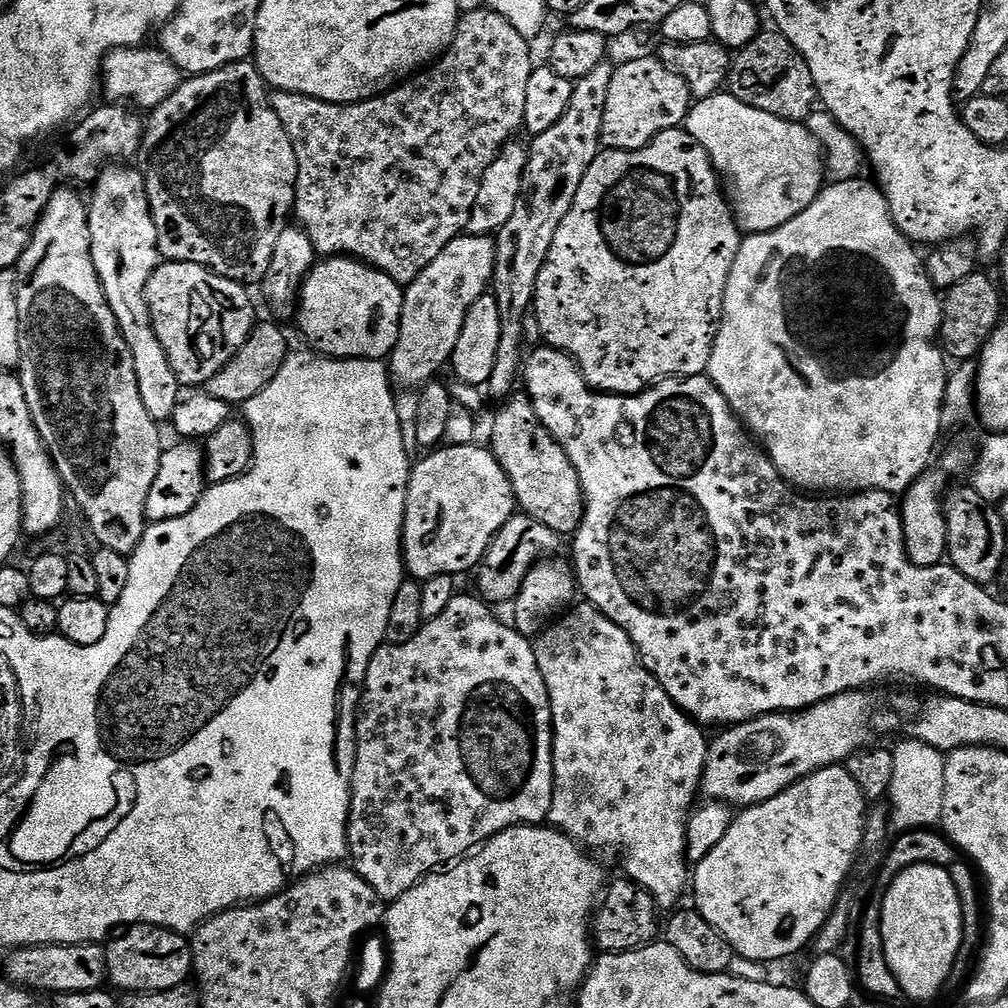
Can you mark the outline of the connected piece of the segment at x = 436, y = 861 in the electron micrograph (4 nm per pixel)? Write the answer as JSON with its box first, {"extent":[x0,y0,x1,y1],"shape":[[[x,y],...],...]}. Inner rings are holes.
{"extent":[348,594,552,902],"shape":[[[458,594],[438,614],[438,618],[424,622],[410,642],[380,645],[370,658],[366,678],[360,689],[356,710],[356,757],[352,771],[352,801],[348,811],[348,856],[351,867],[386,902],[402,898],[406,890],[419,884],[426,876],[467,857],[473,850],[488,843],[507,828],[540,826],[547,821],[552,801],[552,707],[538,670],[536,649],[529,637],[517,632],[511,623],[496,620],[491,607],[475,595]]]}

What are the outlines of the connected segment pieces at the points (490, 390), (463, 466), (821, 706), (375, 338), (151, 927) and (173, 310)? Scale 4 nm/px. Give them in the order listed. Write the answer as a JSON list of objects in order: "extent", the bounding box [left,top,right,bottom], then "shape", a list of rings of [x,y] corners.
[{"extent":[486,62,614,402],"shape":[[[605,62],[594,66],[586,78],[575,81],[566,114],[562,114],[550,130],[531,141],[533,144],[527,149],[528,161],[514,214],[494,236],[496,257],[490,295],[496,299],[500,315],[500,341],[498,358],[494,358],[494,370],[488,379],[486,392],[496,402],[513,395],[515,388],[512,387],[518,384],[522,372],[520,348],[525,347],[524,326],[534,308],[538,274],[542,274],[542,266],[550,254],[550,246],[554,246],[554,234],[558,234],[562,218],[566,218],[570,206],[574,206],[574,194],[578,194],[586,170],[590,170],[594,158],[602,150],[600,127],[606,114],[606,97],[610,95],[610,78],[614,71],[610,64]]]},{"extent":[400,442,517,582],"shape":[[[473,442],[440,446],[429,451],[425,460],[417,459],[411,465],[400,546],[404,550],[404,567],[413,581],[423,582],[435,576],[455,577],[456,572],[471,573],[486,554],[498,530],[502,530],[502,526],[506,526],[508,519],[517,511],[510,478],[506,478],[495,454],[487,447],[479,448],[478,445]]]},{"extent":[700,690,872,810],"shape":[[[868,690],[843,692],[829,700],[823,700],[795,714],[770,712],[767,716],[755,716],[745,724],[731,725],[717,740],[708,746],[708,757],[704,777],[700,779],[700,792],[708,800],[719,800],[722,804],[743,810],[761,804],[797,784],[803,776],[809,776],[823,768],[843,765],[849,756],[860,751],[872,736],[872,695]]]},{"extent":[298,256,404,360],"shape":[[[347,256],[313,264],[300,289],[298,321],[311,351],[334,360],[384,360],[391,357],[400,333],[404,288],[384,272]]]},{"extent":[106,924,193,994],"shape":[[[134,924],[117,936],[106,948],[107,983],[113,984],[113,989],[121,988],[124,994],[161,992],[176,988],[193,975],[192,946],[185,933],[159,928],[157,924]]]},{"extent":[144,262,254,385],"shape":[[[164,262],[154,270],[144,295],[148,297],[158,342],[162,342],[170,366],[174,366],[174,374],[180,379],[181,385],[207,385],[208,380],[214,378],[214,374],[218,374],[218,370],[222,370],[222,366],[226,366],[226,362],[230,362],[230,358],[234,358],[236,351],[244,345],[254,327],[252,300],[248,292],[245,285],[222,278],[197,264]]]}]

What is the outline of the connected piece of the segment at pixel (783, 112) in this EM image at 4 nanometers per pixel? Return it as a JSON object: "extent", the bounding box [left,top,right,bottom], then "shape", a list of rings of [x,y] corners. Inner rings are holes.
{"extent":[727,30,818,121],"shape":[[[779,30],[771,31],[761,31],[759,36],[735,53],[732,69],[728,71],[727,91],[734,98],[746,102],[746,106],[774,114],[774,118],[807,121],[818,104],[814,74],[810,74],[806,58],[802,58],[790,41]]]}

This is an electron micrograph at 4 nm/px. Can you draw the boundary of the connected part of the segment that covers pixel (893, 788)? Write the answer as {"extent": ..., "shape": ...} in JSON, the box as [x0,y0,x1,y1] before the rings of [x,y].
{"extent":[886,738,946,833],"shape":[[[904,738],[899,742],[900,745],[892,748],[894,782],[890,782],[886,797],[890,805],[891,827],[897,833],[931,829],[939,825],[942,818],[942,798],[946,790],[945,753],[921,740]]]}

